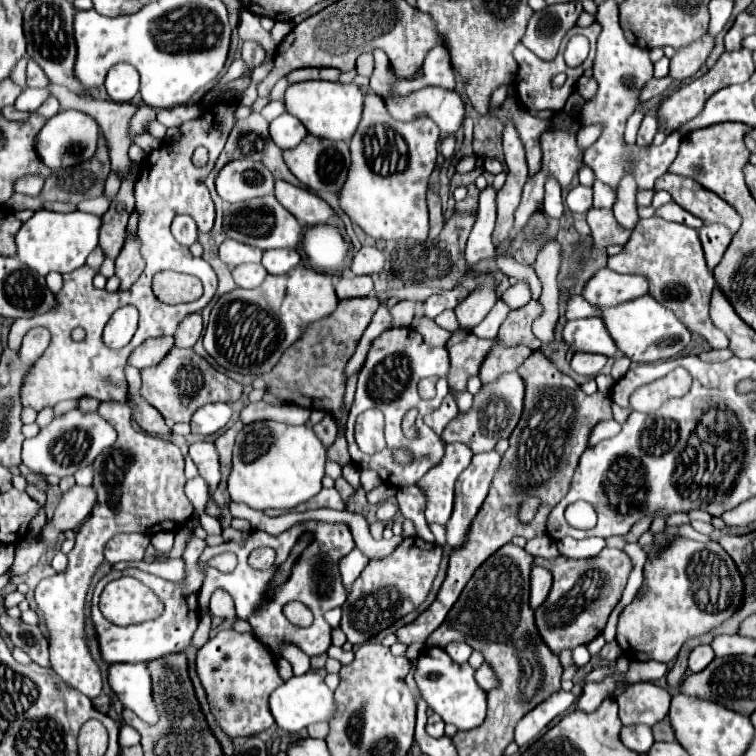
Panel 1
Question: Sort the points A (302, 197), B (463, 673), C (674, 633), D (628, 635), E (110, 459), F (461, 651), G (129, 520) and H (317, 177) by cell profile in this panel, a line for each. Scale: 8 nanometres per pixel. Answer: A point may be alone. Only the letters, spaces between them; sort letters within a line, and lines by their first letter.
A
B
C D
E G
F
H

